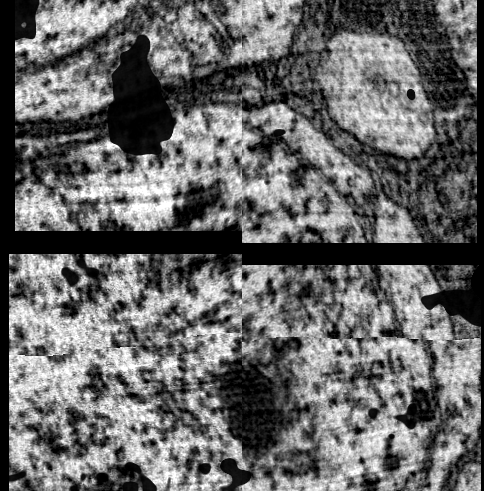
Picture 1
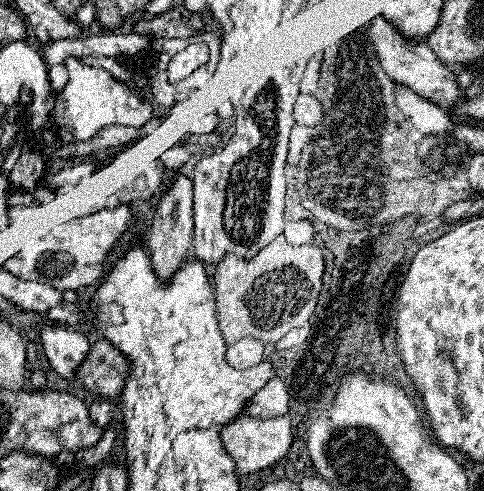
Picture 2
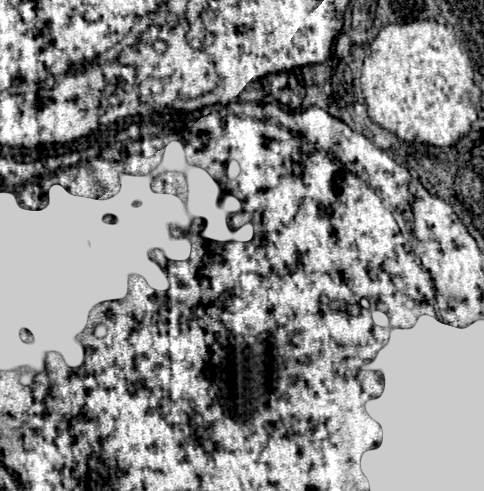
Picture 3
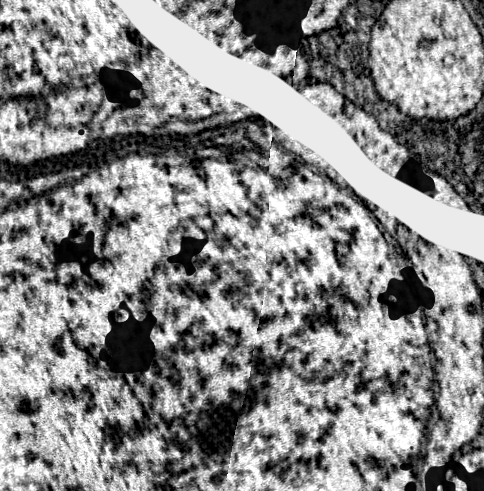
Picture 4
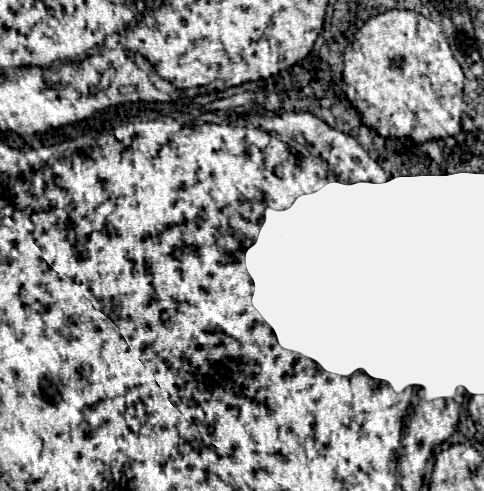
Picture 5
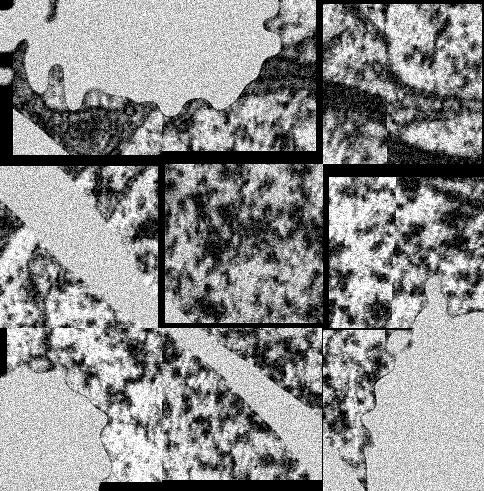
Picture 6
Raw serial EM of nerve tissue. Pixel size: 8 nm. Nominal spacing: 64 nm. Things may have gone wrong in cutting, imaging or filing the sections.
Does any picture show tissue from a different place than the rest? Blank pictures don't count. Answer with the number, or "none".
2

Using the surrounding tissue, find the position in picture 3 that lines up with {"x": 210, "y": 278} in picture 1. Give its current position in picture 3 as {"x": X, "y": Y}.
{"x": 236, "y": 248}

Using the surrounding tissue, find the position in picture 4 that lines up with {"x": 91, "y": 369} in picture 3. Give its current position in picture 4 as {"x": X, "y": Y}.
{"x": 70, "y": 411}

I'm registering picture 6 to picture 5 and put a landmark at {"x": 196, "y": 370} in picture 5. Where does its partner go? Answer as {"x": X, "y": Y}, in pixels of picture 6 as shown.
{"x": 281, "y": 349}

